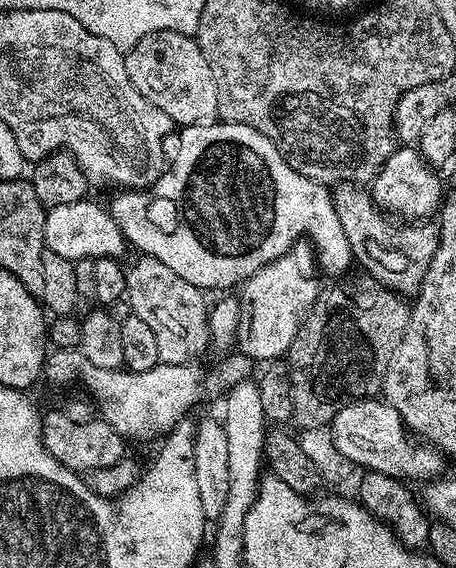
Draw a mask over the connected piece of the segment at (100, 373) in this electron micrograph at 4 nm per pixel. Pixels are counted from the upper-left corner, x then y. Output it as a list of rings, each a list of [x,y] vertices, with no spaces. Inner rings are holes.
[[[53,349],[46,357],[43,377],[58,386],[68,386],[83,382],[85,388],[90,392],[89,397],[94,403],[99,417],[107,422],[121,437],[152,438],[156,434],[166,434],[180,421],[183,421],[188,412],[196,405],[202,396],[202,372],[197,363],[186,365],[170,365],[160,363],[145,372],[134,372],[127,368],[108,369],[95,367],[90,363],[85,354],[79,349]]]

